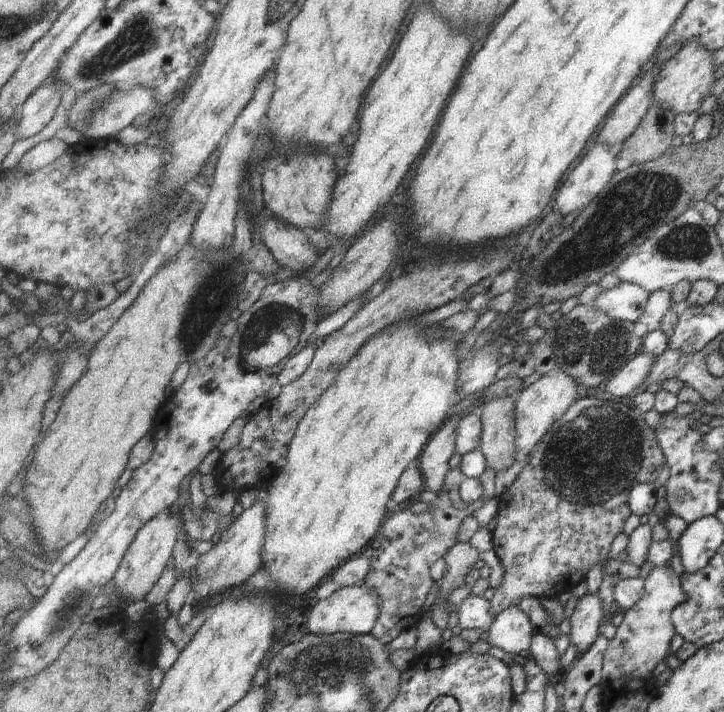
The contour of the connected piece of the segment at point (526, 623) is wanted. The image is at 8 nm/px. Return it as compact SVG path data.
M511 606L498 615L484 638L492 647L508 653L510 658L521 660L529 653L536 632L528 616L518 606Z

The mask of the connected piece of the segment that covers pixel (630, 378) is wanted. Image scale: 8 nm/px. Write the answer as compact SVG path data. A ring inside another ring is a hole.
M645 352L639 354L637 358L628 362L619 374L608 381L599 393L605 397L627 401L627 397L635 393L635 390L651 376L657 358L659 356L649 356Z

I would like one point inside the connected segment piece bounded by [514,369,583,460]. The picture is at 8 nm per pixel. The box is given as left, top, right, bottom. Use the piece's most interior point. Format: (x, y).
(541, 404)

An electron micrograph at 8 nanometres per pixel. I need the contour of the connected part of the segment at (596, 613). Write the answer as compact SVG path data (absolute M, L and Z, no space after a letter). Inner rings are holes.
M599 595L581 598L570 620L569 640L577 650L576 658L583 658L591 646L599 640L599 628L605 618L605 604Z

